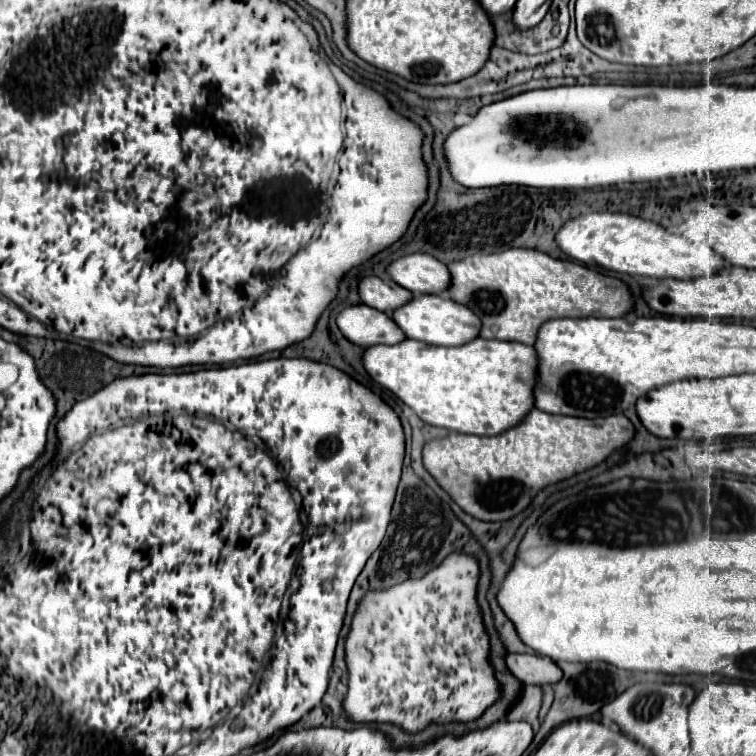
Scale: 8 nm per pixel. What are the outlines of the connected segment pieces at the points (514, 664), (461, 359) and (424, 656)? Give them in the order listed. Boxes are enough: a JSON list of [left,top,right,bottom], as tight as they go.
[[507,654,563,684],[363,338,537,436],[343,552,501,734]]

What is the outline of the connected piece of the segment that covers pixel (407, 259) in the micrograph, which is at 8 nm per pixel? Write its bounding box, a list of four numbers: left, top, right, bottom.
[389,254,451,294]

